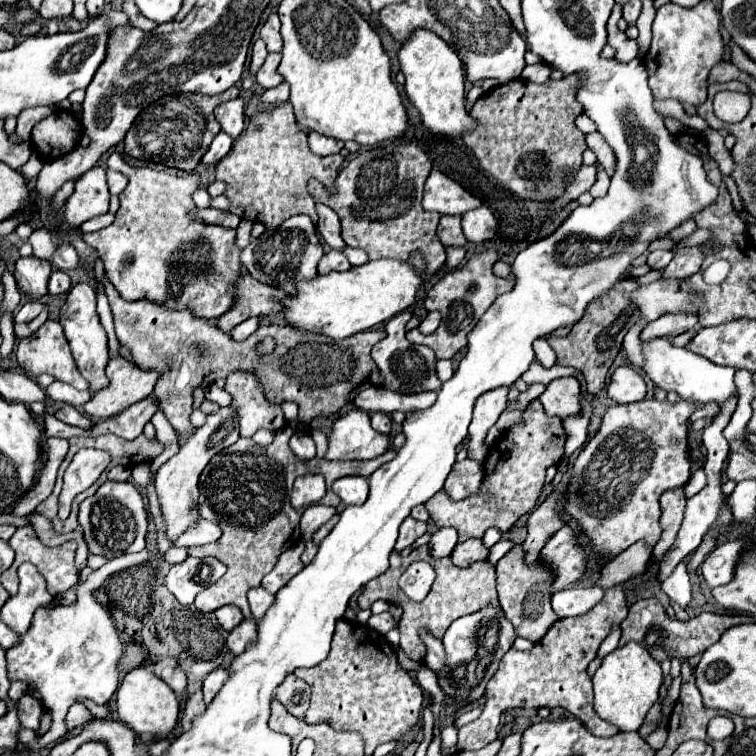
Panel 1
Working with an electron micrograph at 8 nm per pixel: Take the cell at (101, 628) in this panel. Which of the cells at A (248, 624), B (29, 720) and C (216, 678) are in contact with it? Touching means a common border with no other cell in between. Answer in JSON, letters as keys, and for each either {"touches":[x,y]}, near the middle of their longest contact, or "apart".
{"A":"apart","B":{"touches":[29,728]},"C":"apart"}

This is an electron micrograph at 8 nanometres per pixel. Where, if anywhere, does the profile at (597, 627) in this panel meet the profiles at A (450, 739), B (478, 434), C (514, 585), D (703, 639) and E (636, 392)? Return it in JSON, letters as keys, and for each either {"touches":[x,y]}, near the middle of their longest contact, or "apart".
{"A":{"touches":[457,737]},"B":"apart","C":{"touches":[546,632]},"D":{"touches":[625,617]},"E":"apart"}

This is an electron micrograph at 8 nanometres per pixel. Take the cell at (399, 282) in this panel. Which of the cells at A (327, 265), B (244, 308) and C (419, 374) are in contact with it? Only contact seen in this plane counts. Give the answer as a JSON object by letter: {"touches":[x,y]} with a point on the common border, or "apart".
{"A":{"touches":[335,270]},"B":{"touches":[280,304]},"C":{"touches":[398,313]}}

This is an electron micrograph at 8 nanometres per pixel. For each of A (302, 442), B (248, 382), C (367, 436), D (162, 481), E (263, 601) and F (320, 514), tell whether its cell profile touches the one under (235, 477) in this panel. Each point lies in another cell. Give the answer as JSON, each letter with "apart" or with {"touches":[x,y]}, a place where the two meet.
{"A":{"touches":[292,450]},"B":{"touches":[279,427]},"C":{"touches":[356,460]},"D":{"touches":[202,470]},"E":{"touches":[247,599]},"F":{"touches":[299,525]}}

